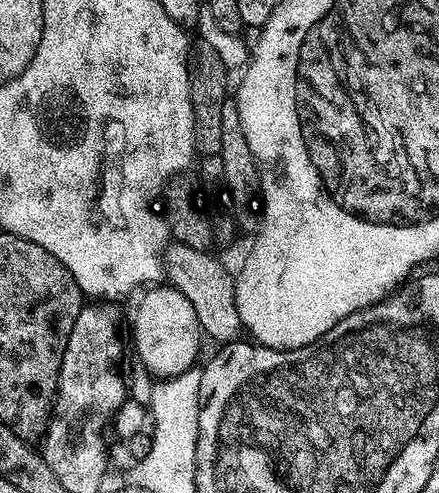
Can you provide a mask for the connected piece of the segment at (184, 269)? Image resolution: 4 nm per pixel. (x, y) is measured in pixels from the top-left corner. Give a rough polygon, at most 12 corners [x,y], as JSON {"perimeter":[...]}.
{"perimeter":[[165,245],[162,270],[219,343],[241,329],[235,277],[213,253]]}

